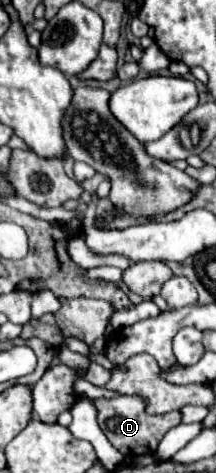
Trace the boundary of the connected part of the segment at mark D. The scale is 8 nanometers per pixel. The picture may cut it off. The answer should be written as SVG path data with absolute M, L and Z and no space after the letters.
M141 396L99 398L99 400L95 400L95 404L99 408L99 426L101 426L103 434L123 456L155 454L165 432L181 422L181 410L171 410L167 414L149 414L147 400Z

